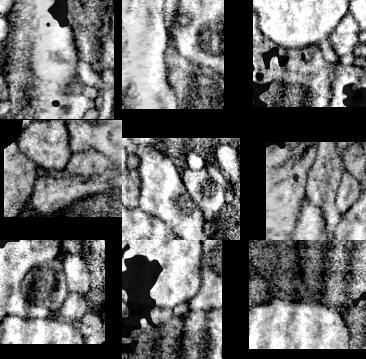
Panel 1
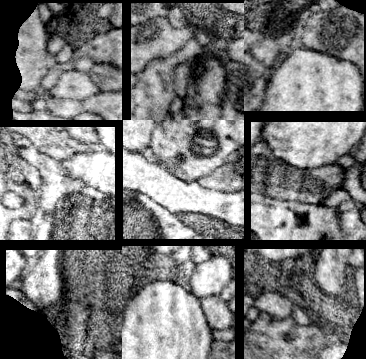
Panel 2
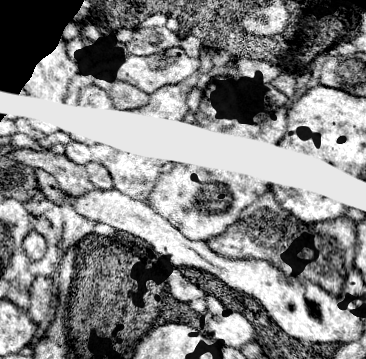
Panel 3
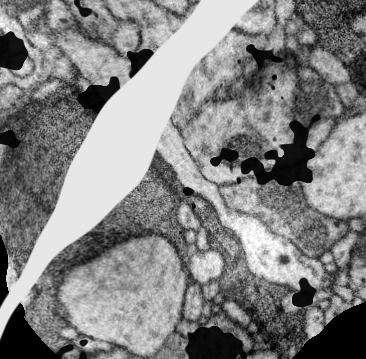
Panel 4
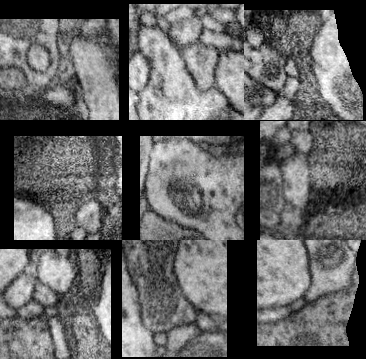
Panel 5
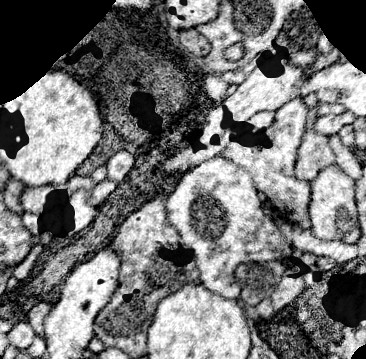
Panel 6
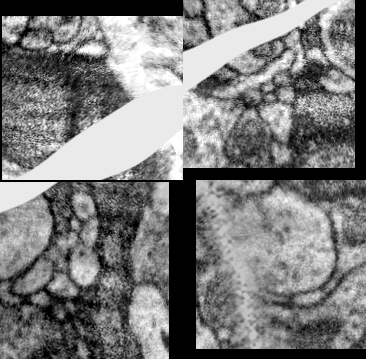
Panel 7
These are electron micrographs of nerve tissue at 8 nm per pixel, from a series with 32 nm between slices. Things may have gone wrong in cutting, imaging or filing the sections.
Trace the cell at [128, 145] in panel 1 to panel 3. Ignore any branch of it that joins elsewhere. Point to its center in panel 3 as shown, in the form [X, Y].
[148, 73]

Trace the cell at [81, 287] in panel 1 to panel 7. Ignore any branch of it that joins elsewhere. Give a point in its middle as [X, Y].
[279, 115]

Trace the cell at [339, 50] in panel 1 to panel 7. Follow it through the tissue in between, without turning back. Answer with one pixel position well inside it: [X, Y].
[37, 278]

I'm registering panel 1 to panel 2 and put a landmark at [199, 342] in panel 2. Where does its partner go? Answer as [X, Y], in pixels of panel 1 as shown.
[311, 28]

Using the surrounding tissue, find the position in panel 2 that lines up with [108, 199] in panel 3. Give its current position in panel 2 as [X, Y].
[93, 159]

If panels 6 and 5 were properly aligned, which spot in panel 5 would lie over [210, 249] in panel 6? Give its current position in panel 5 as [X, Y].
[206, 221]

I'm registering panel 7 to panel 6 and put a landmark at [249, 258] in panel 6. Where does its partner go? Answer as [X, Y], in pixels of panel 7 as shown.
[227, 135]

